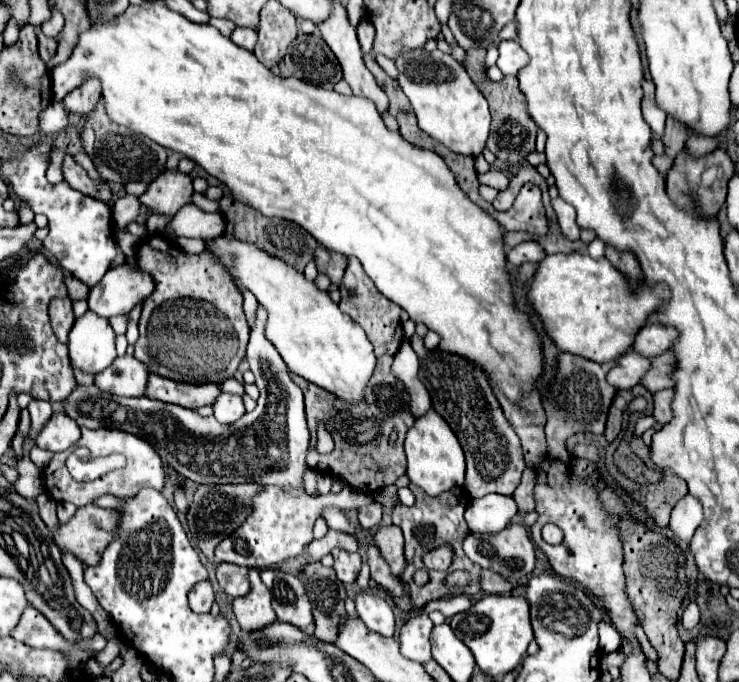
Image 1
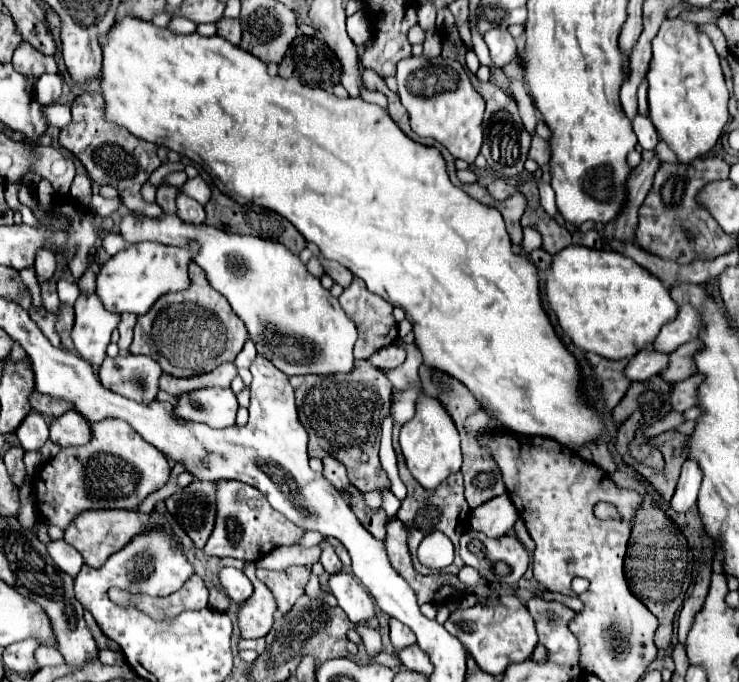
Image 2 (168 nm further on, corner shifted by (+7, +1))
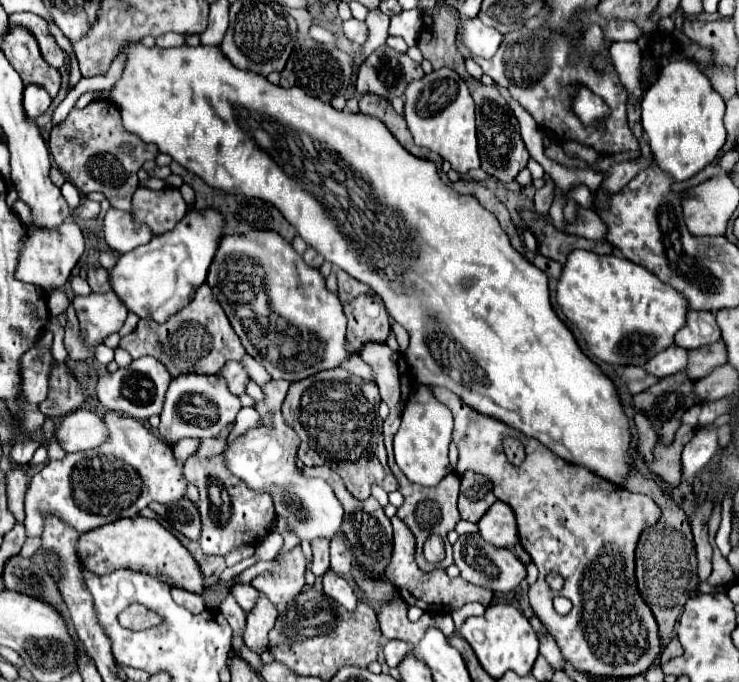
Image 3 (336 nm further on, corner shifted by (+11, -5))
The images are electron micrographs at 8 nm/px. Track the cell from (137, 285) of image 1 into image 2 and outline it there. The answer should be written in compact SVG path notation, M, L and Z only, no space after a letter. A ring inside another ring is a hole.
M135 243L113 255L97 275L97 295L113 313L143 315L163 295L183 291L189 287L189 263L197 257L197 243L189 247L169 247L161 243Z

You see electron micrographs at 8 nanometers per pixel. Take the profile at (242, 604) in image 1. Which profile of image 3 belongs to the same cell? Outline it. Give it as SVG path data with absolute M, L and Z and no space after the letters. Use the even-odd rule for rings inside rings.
M259 597L257 605L247 613L247 629L245 629L245 645L255 653L267 649L267 633L273 629L277 619L277 609L267 597Z

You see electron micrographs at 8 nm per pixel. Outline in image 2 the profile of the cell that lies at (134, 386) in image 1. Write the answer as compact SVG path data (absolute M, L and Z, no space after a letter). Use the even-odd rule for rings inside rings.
M149 355L107 357L99 367L99 379L109 391L133 401L151 403L159 393L163 369Z

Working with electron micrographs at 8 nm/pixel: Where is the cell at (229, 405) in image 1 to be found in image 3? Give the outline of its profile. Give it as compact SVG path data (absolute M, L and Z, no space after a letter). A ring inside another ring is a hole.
M181 375L173 379L167 389L165 405L161 411L159 435L169 445L175 445L183 437L219 437L219 433L227 425L235 423L235 415L239 413L239 409L239 399L229 393L225 381L221 381L217 375Z

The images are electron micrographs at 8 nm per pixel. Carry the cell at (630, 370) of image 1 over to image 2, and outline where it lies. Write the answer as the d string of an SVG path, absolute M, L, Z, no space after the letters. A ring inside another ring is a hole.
M643 349L629 361L625 375L631 381L645 381L653 375L659 375L667 365L669 365L669 353L661 353L655 349Z

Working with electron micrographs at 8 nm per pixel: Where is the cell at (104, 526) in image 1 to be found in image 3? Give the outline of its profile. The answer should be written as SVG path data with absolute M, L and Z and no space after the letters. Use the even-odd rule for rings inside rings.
M117 519L115 523L101 525L89 533L81 533L77 541L77 555L81 565L95 575L107 575L117 569L143 569L151 575L161 577L161 581L173 587L181 587L193 593L203 593L205 589L203 575L191 553L155 519Z

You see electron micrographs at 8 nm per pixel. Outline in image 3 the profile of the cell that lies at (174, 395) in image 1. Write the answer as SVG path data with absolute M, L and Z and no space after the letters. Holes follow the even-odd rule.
M229 361L229 363L225 363L225 367L223 367L217 375L227 381L227 387L229 387L229 391L231 391L233 395L245 393L245 385L247 385L247 381L249 381L249 375L245 373L245 369L243 369L241 363Z

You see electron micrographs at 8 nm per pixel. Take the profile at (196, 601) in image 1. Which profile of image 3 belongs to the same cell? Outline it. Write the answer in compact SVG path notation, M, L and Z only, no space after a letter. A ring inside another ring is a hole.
M173 587L173 589L171 589L171 595L173 595L173 601L175 601L177 605L189 609L191 613L201 613L201 611L205 611L205 601L203 601L203 597L197 595L197 593L191 593L191 591Z

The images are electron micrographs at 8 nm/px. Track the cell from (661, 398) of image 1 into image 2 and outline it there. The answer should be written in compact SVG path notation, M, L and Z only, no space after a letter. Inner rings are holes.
M693 375L677 385L673 385L673 409L675 411L687 411L697 405L697 387L701 385L701 375Z

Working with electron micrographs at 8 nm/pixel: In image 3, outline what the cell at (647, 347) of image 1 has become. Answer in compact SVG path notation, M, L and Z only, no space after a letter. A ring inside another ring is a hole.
M687 311L685 327L675 335L675 345L683 349L697 349L701 345L715 343L721 331L715 323L715 315L709 311Z

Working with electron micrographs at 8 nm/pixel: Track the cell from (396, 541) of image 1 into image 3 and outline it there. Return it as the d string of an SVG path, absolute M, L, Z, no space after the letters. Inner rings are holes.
M393 517L391 525L393 525L393 555L391 555L391 561L389 561L387 569L385 569L385 575L397 587L401 599L407 605L417 605L417 607L425 609L427 613L449 613L449 611L453 611L453 609L457 609L457 607L461 607L465 603L471 603L471 601L477 601L477 603L481 603L485 607L491 605L493 593L489 589L471 585L461 577L451 579L443 569L423 573L415 565L415 559L413 559L413 553L415 553L415 537L413 537L413 533L405 527L405 523L399 517Z

